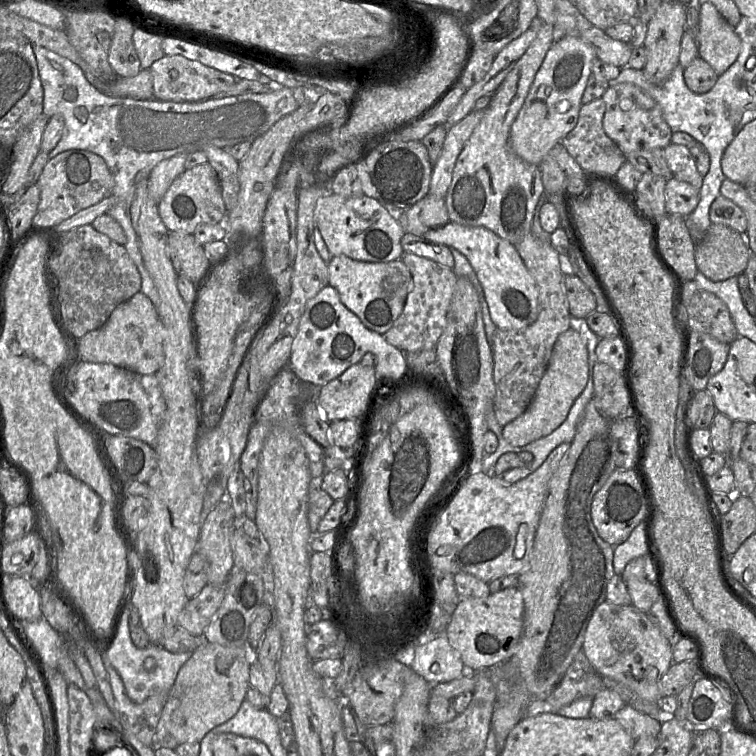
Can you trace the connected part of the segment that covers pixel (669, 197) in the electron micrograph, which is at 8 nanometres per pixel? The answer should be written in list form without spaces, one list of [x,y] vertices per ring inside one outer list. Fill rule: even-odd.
[[[676,178],[666,181],[665,209],[667,214],[679,214],[686,218],[697,207],[699,200],[699,189]]]

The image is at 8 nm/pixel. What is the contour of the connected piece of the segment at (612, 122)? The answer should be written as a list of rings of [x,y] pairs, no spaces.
[[[631,83],[609,85],[602,97],[606,109],[603,129],[625,155],[652,149],[664,149],[671,142],[672,130],[665,122],[660,106],[646,92]]]

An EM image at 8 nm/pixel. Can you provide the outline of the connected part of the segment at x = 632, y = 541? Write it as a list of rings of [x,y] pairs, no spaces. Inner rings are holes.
[[[643,521],[633,529],[626,541],[614,547],[613,567],[615,573],[622,576],[626,565],[640,556],[647,556],[652,565],[647,526]]]

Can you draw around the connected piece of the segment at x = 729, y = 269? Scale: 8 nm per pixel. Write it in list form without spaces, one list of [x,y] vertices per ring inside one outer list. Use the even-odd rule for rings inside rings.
[[[716,223],[709,226],[695,247],[698,271],[714,282],[744,273],[750,255],[744,235]]]

